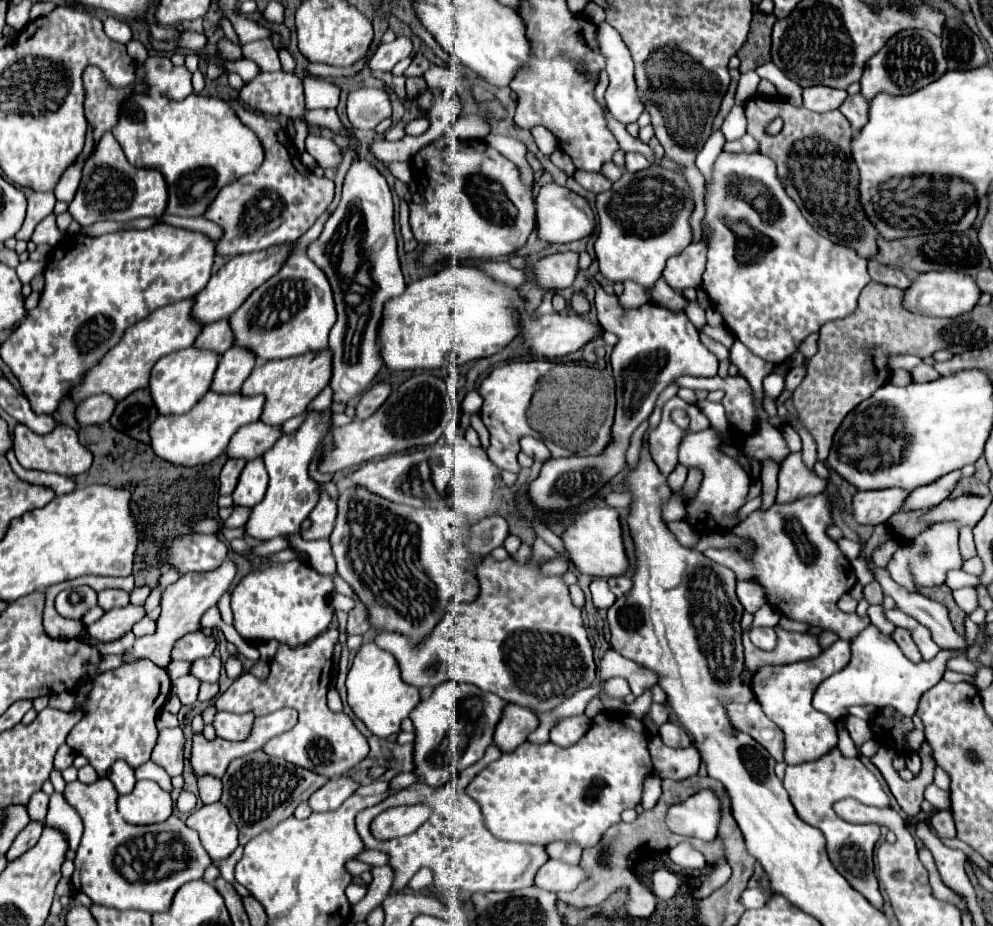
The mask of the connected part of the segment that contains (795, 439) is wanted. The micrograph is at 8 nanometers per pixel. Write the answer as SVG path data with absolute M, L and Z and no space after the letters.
M785 424L785 426L781 428L781 432L783 432L783 438L787 440L789 450L791 450L791 452L799 452L799 450L801 450L801 438L799 438L799 434L797 434L789 424Z

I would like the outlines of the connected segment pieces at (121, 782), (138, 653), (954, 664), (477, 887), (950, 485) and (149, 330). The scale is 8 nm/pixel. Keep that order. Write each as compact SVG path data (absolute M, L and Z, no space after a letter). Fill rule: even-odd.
M117 760L117 762L111 766L107 778L115 784L115 788L117 788L119 794L129 794L129 792L133 792L135 782L137 782L137 780L135 780L135 770L133 770L125 760Z
M227 558L227 562L223 562L223 566L219 570L213 570L211 574L185 574L181 576L175 584L167 586L161 598L161 616L157 618L157 630L151 636L143 636L137 638L133 648L125 650L123 654L127 656L125 662L137 662L141 658L147 658L151 662L155 662L161 668L167 668L171 662L171 650L175 646L175 642L189 634L189 632L197 632L199 620L201 616L219 602L219 598L227 592L231 580L235 578L235 564Z
M966 655L957 656L949 660L949 662L947 663L947 669L963 674L968 673L968 675L971 676L975 676L975 674L977 673L975 666L971 661L967 659Z
M491 744L487 748L487 754L479 762L459 772L459 790L457 790L457 782L447 782L441 788L431 788L419 782L383 800L381 804L373 808L365 808L357 814L357 832L363 838L367 850L383 850L391 856L389 864L395 868L395 882L393 882L395 890L401 890L403 886L407 886L411 876L423 866L429 866L435 872L435 886L445 892L459 892L459 890L471 892L471 894L473 892L511 892L511 890L533 886L533 878L537 870L549 860L545 846L497 840L487 830L479 804L473 798L469 798L469 794L465 792L469 782L483 768L495 762L499 756L501 756L501 750L495 744ZM417 802L427 802L431 806L429 820L423 826L419 826L417 832L395 838L395 840L373 838L369 826L377 814L393 806L411 806Z
M955 470L955 472L949 472L947 476L941 476L933 484L913 490L911 498L907 498L907 506L903 510L921 510L921 508L933 508L933 506L941 504L945 498L949 498L949 494L953 492L953 488L957 486L959 480L961 480L961 470Z
M185 298L181 302L175 302L175 304L169 304L169 306L163 306L151 312L147 318L131 326L121 338L121 342L105 354L103 362L95 366L95 370L89 370L85 380L79 386L75 386L73 402L79 404L91 394L103 394L103 392L111 394L115 400L123 400L127 398L127 394L139 388L147 388L151 368L155 366L155 362L175 350L191 346L195 338L201 334L203 322L197 322L195 318L191 318L193 304L195 304L195 298Z

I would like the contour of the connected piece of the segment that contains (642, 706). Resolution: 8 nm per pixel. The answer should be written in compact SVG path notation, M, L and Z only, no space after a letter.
M645 690L645 692L635 700L635 704L629 704L629 706L627 706L627 710L629 710L631 714L635 714L635 718L643 718L643 714L647 714L649 708L651 708L651 690Z

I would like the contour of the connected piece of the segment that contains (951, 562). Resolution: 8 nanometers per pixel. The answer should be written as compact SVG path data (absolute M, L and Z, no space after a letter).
M937 522L929 530L921 532L911 546L899 546L899 550L893 554L891 562L887 564L887 570L891 578L907 586L909 590L917 590L917 586L939 586L945 582L949 570L961 570L963 558L957 546L959 538L959 522Z

